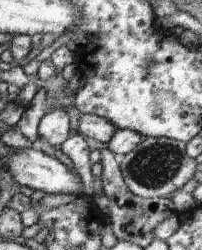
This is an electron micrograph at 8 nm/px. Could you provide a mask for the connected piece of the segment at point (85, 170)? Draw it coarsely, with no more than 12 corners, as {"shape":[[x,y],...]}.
{"shape":[[78,132],[60,150],[81,177],[82,196],[94,195],[88,142]]}

